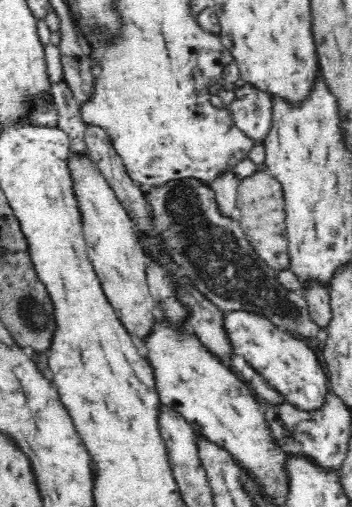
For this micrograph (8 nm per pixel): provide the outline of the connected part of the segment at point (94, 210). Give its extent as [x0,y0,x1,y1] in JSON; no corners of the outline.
[70,157,159,344]

